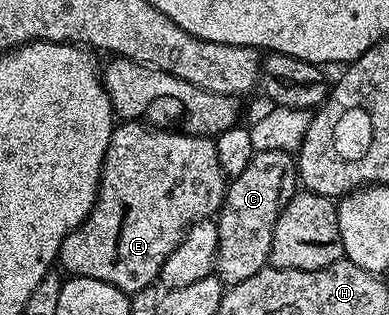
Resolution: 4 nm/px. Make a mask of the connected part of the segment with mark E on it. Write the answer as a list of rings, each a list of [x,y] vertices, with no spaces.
[[[137,120],[116,123],[109,138],[109,150],[105,150],[99,193],[93,210],[85,222],[81,222],[81,226],[77,226],[65,242],[61,242],[57,264],[67,271],[68,277],[97,278],[97,282],[109,282],[109,286],[117,286],[117,290],[128,294],[152,287],[158,281],[169,254],[179,248],[188,227],[212,219],[223,207],[229,180],[223,175],[221,162],[217,162],[214,139],[184,135],[182,160],[175,156],[174,138],[162,136],[159,132],[162,131],[152,130],[146,123]]]

